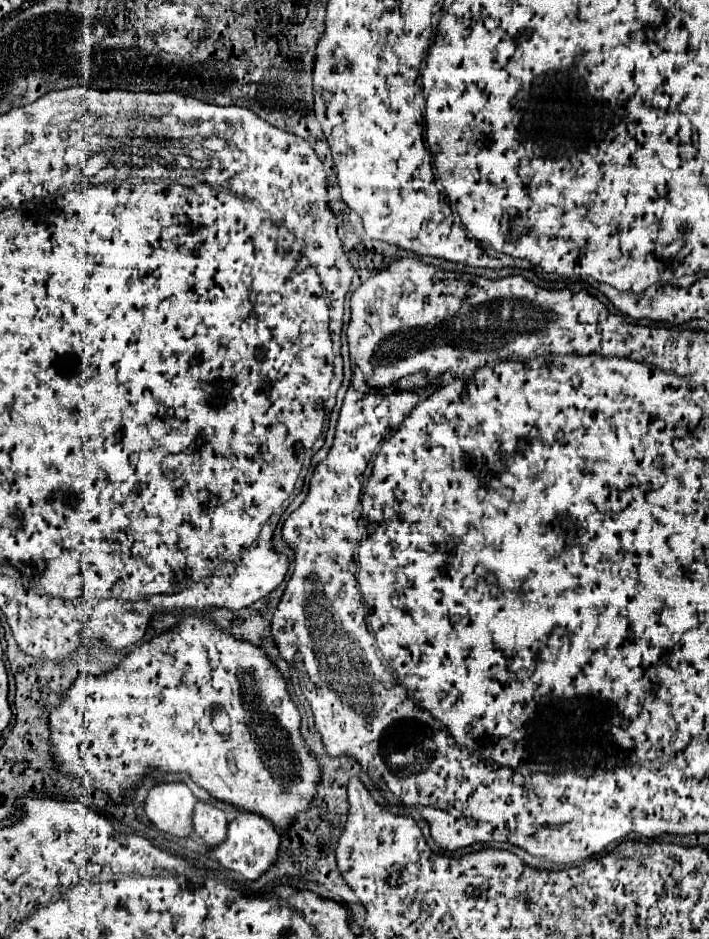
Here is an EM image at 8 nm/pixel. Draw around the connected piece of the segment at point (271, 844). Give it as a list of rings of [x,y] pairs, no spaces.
[[[241,813],[229,825],[227,843],[219,845],[219,849],[211,849],[211,855],[223,867],[237,871],[239,875],[243,875],[249,881],[257,881],[265,871],[269,871],[271,865],[275,865],[275,861],[279,857],[279,843],[281,843],[281,837],[269,821],[263,821],[263,817],[255,817],[255,815],[249,815],[249,813]]]

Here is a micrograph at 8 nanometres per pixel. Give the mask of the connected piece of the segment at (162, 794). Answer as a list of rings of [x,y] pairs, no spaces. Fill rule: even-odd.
[[[167,783],[153,787],[145,805],[145,815],[163,833],[189,837],[193,833],[195,795],[183,783]]]

